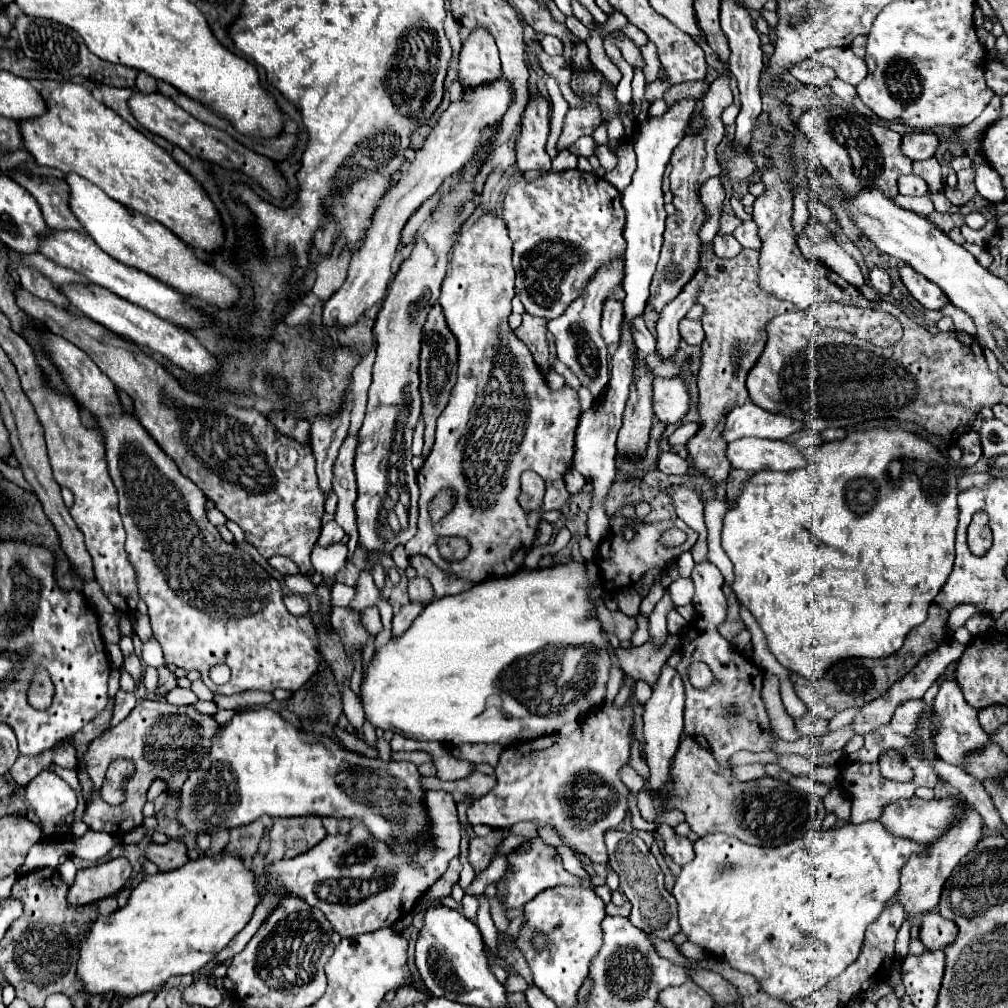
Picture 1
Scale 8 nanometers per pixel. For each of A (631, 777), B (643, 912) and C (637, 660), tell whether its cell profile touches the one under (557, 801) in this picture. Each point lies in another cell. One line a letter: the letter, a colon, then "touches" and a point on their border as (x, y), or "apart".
A: touches (623, 781)
B: touches (605, 843)
C: touches (619, 667)

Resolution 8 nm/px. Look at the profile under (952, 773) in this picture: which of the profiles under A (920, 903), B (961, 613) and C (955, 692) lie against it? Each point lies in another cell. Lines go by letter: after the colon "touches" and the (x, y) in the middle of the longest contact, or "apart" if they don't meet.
A: touches (977, 812)
B: apart
C: touches (948, 762)

